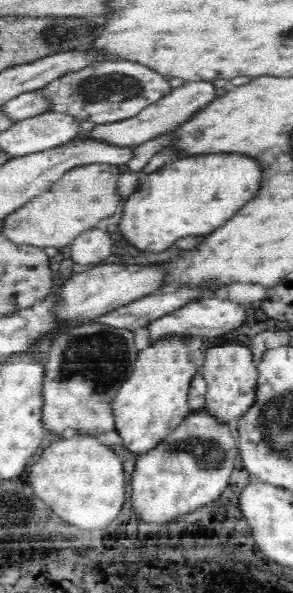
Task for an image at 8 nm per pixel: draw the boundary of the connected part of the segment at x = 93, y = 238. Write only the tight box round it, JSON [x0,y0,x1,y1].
[71,226,112,264]

